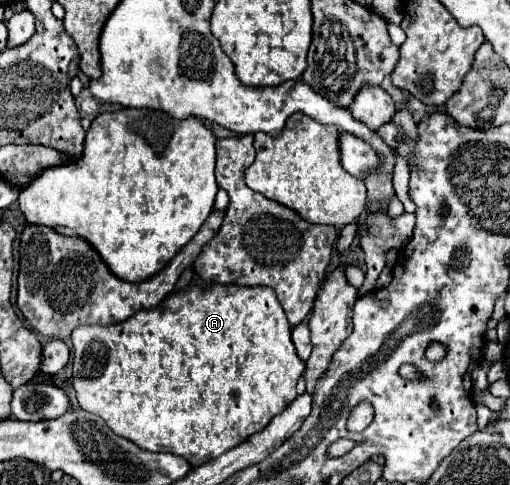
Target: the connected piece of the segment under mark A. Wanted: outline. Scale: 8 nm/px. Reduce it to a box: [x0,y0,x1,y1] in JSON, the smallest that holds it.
[71,283,305,467]

